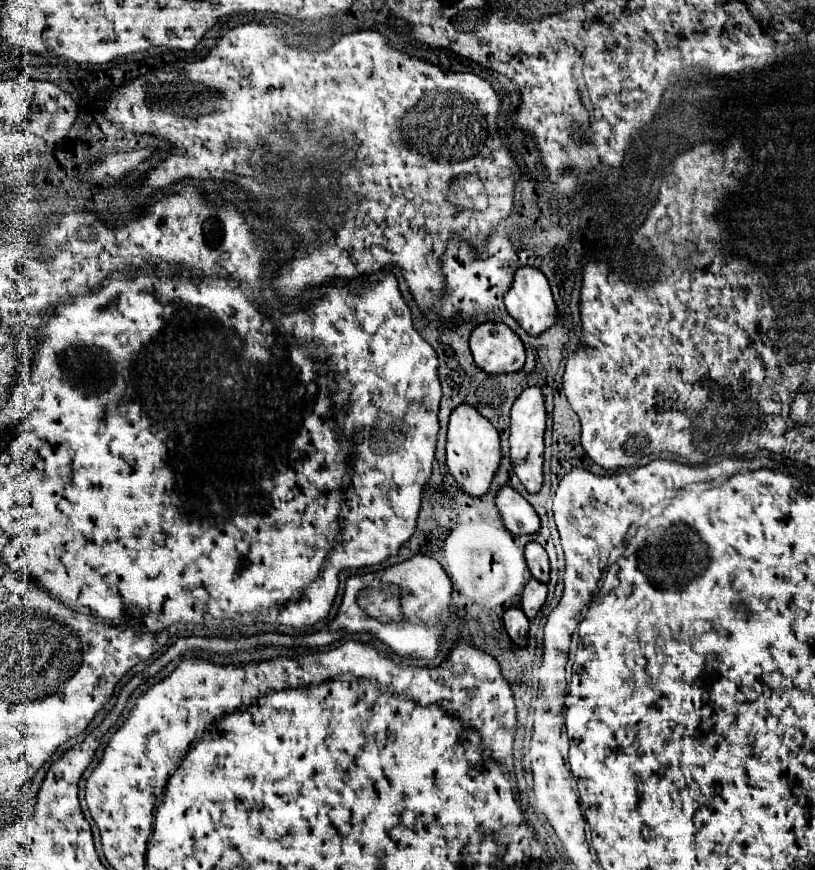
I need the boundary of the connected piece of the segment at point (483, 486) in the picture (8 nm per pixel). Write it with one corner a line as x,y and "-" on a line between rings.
461,403
449,419
449,433
447,433
447,467
459,487
473,495
481,497
487,493
495,471
499,469
501,461
501,447
499,447
499,433
497,429
469,403

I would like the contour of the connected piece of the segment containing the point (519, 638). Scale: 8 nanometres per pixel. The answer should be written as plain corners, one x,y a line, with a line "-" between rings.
519,605
515,607
509,607
505,613
503,613
503,625
509,633
509,637
513,639
515,645
523,647
527,643
527,631
529,631
529,619
525,617
525,613
521,611

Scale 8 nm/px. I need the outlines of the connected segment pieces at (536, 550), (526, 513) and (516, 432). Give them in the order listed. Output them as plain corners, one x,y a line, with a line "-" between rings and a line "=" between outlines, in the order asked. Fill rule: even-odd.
527,543
525,561
529,565
531,575
537,581
543,581
543,583
549,581
549,557
547,557
547,551
539,543
=
509,485
499,487
497,491
497,509
501,515
503,525
513,533
513,535
523,535
523,533
537,533
541,523
533,507
=
527,387
511,407
511,463
519,481
529,493
537,493
543,483
543,433
545,433
545,401
539,387

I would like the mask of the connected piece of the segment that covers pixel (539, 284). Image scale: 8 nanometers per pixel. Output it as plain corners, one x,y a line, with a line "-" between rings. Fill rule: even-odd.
519,267
503,297
507,313
529,333
539,335
557,321
557,307
547,277
537,267

